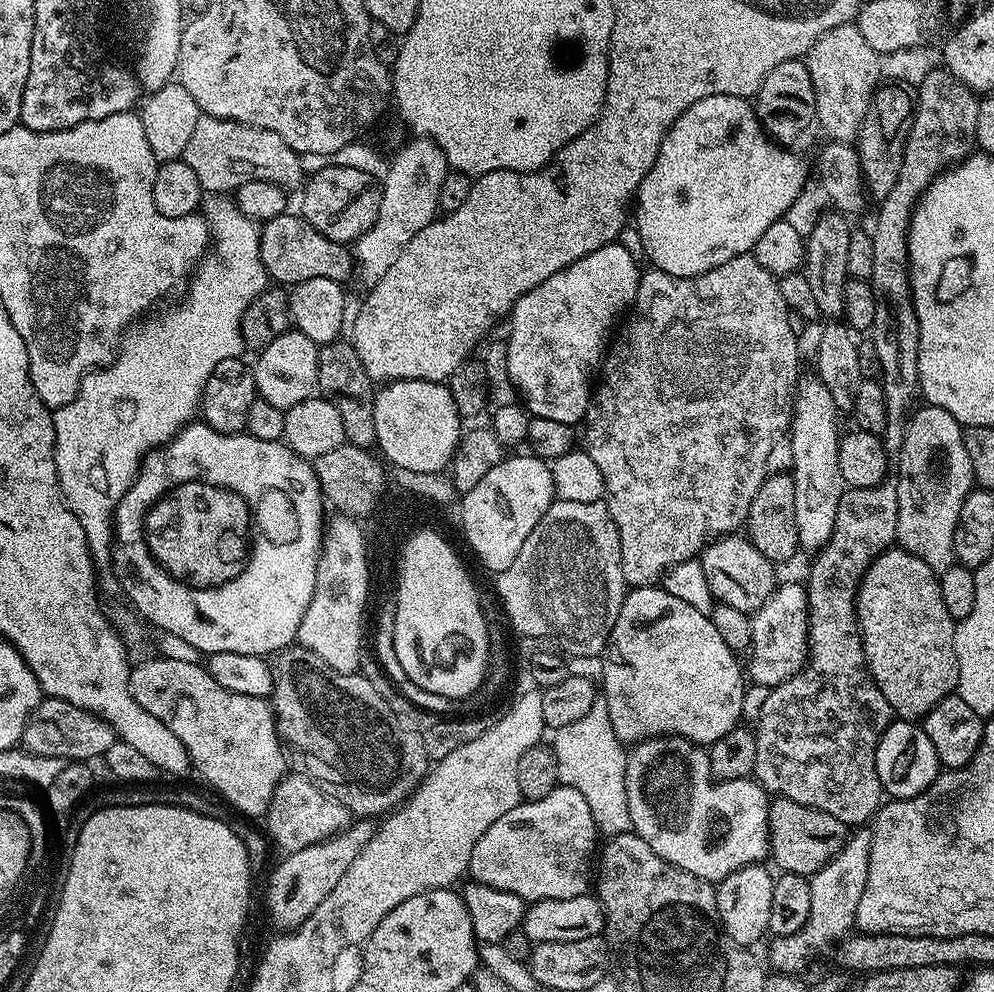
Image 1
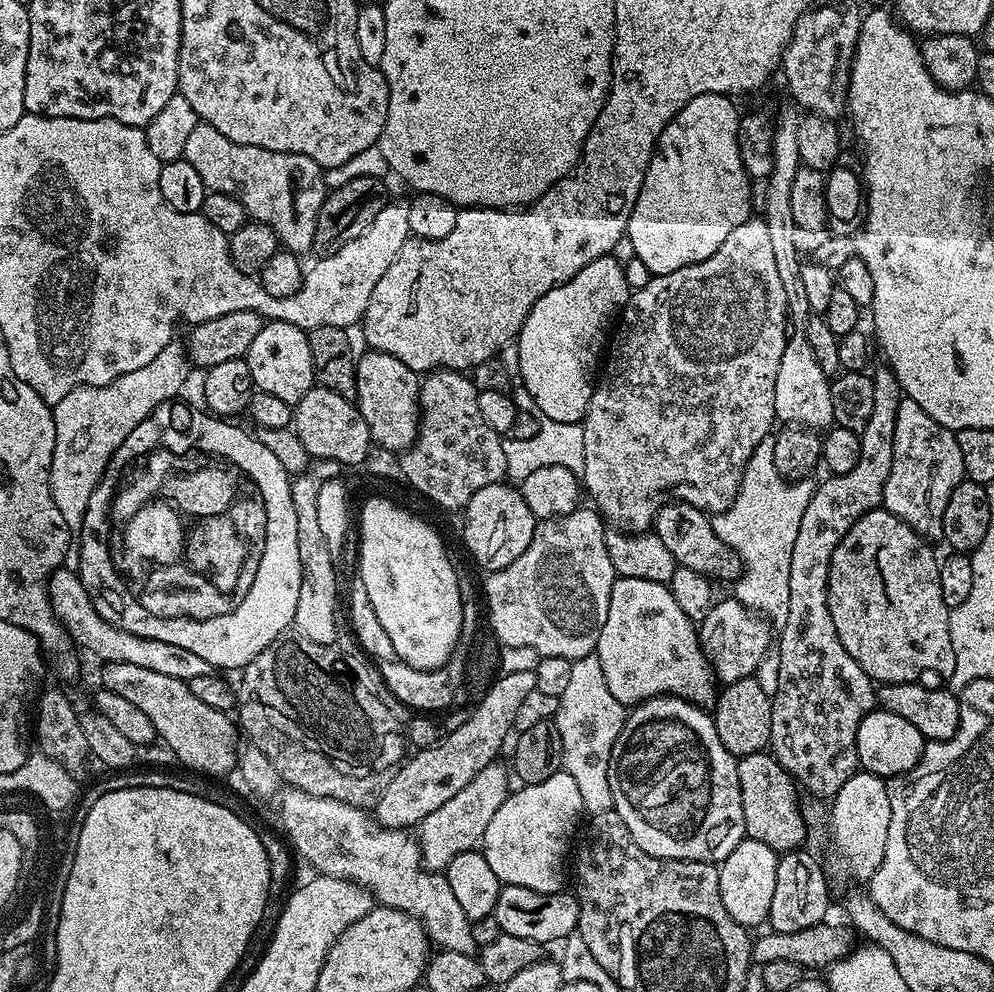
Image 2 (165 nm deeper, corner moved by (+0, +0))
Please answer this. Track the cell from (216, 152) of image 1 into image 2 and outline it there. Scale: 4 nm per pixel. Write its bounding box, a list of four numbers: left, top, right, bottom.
[183,122,326,252]

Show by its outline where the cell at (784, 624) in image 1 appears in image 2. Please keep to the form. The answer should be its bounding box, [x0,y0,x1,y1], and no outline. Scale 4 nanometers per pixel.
[698,598,774,685]

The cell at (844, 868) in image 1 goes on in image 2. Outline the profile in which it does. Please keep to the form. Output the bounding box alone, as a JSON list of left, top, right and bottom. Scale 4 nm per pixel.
[830,770,890,882]

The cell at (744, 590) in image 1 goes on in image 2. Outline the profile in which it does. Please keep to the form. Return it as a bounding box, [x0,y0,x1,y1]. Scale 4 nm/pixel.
[654,502,742,578]

